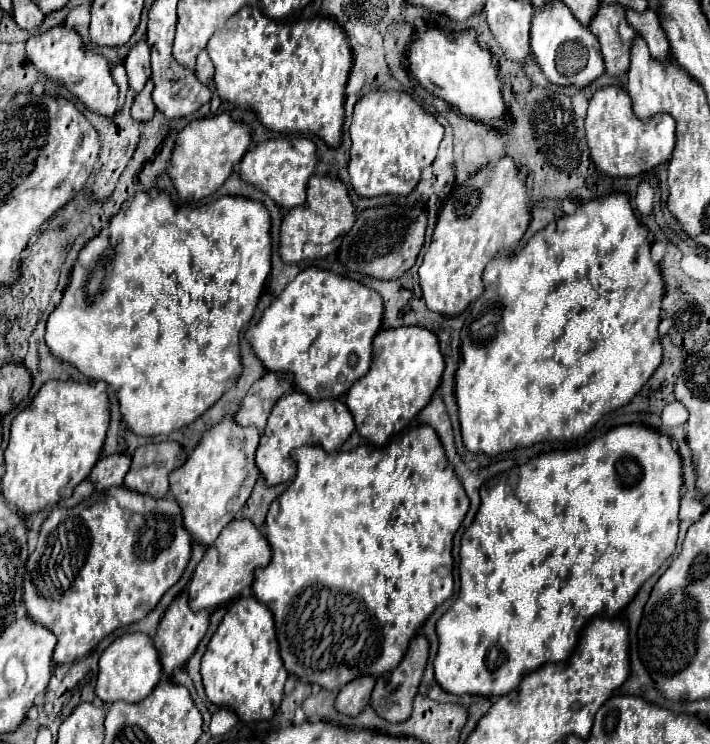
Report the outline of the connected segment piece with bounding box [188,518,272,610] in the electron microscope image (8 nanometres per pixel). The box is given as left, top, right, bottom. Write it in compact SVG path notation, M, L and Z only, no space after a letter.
M232 520L220 538L208 546L204 558L194 570L194 576L190 580L190 606L192 610L210 610L216 608L222 602L238 598L246 588L252 586L254 570L268 566L272 560L272 550L268 540L256 530L256 526L250 520Z

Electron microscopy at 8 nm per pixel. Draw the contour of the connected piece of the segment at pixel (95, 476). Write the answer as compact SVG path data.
M112 454L112 456L102 456L94 470L90 472L88 480L94 484L98 492L108 490L112 486L122 486L124 476L130 470L130 458L124 454Z

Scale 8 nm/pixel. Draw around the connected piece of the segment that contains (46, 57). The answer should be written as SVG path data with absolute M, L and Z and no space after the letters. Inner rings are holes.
M58 24L48 32L32 36L26 42L26 56L30 58L30 62L34 62L34 66L40 72L44 72L52 80L62 82L72 94L76 94L86 104L86 108L112 118L112 114L118 108L118 86L112 78L110 66L102 54L96 54L90 48L86 48L76 30Z

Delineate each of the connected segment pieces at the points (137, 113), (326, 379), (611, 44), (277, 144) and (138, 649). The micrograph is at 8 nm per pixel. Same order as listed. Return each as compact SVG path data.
M148 80L146 86L144 86L144 90L142 90L140 94L136 94L136 98L134 98L134 102L132 102L130 114L132 114L132 118L138 120L138 122L150 120L150 118L154 116L154 112L156 112L156 106L154 106L154 102L152 102L152 88L154 88L154 84Z
M308 268L300 272L284 288L284 292L264 310L258 324L246 330L246 340L252 344L256 356L270 372L292 374L296 378L296 388L304 390L304 394L308 394L312 400L340 398L370 368L370 346L376 332L380 330L382 310L382 298L380 294L376 294L376 290L356 280L342 278L330 270Z
M600 2L588 28L600 42L606 72L618 78L624 76L628 70L628 42L636 36L636 30L624 18L624 8L616 2Z
M276 138L266 140L248 150L240 162L240 176L248 184L266 192L278 206L294 208L306 202L306 186L318 164L316 146L308 138Z
M134 632L116 638L100 656L100 672L96 680L96 696L104 704L112 704L116 700L124 702L140 702L152 694L156 682L162 678L162 666L158 660L158 650L148 634Z

